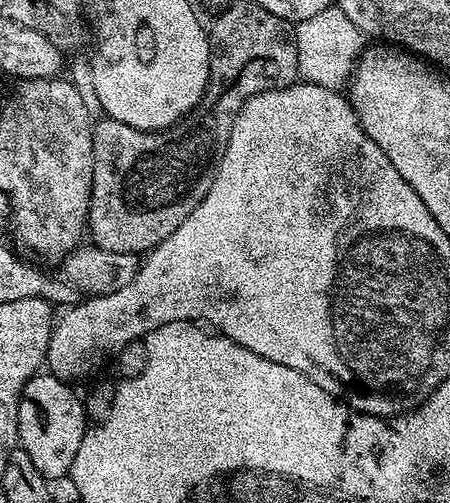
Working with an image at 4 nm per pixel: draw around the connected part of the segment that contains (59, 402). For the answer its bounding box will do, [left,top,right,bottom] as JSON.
[18,374,88,482]

